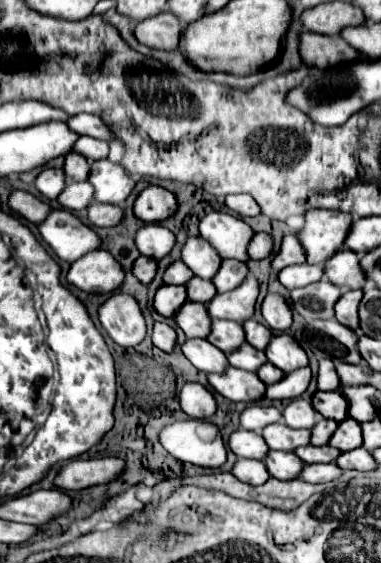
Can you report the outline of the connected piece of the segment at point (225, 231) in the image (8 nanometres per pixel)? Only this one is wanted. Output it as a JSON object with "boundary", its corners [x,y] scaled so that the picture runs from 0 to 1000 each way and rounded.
{"boundary":[[[551,377],[525,394],[525,416],[562,433],[583,458],[651,462],[646,433],[667,412],[635,387],[593,377]]]}

